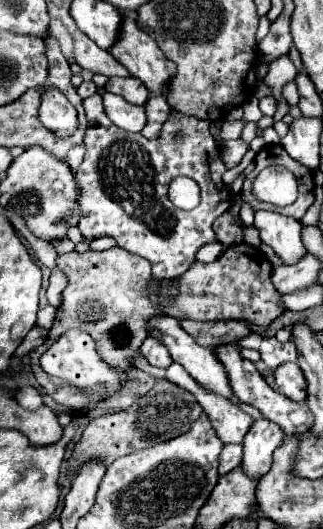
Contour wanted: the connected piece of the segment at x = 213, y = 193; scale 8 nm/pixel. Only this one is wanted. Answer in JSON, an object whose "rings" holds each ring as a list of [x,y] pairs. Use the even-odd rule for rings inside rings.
{"rings":[[[92,94],[90,98],[86,98],[84,110],[88,118],[88,128],[84,134],[86,154],[82,164],[76,170],[78,186],[82,192],[78,204],[84,214],[80,220],[80,232],[86,236],[86,240],[112,236],[120,248],[140,258],[146,258],[152,264],[152,276],[158,280],[180,276],[182,262],[194,262],[196,252],[204,244],[216,240],[212,222],[230,208],[230,200],[232,200],[230,190],[222,182],[222,174],[226,172],[226,166],[220,158],[220,146],[210,134],[210,122],[178,112],[164,124],[164,130],[156,140],[148,140],[142,134],[124,132],[118,126],[114,126],[104,112],[100,94]],[[176,176],[188,176],[200,186],[202,198],[194,210],[180,210],[168,200],[168,186]]]}

